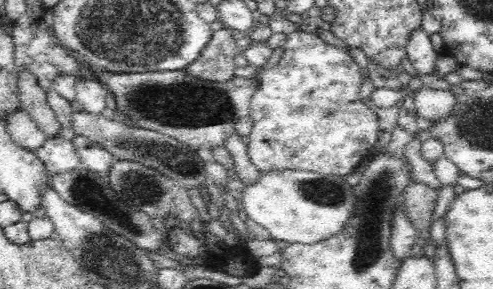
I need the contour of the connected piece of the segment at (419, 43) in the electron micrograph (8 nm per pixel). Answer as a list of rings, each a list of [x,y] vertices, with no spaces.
[[[423,30],[416,31],[407,44],[408,58],[421,75],[435,73],[439,52],[433,47],[430,36]]]

